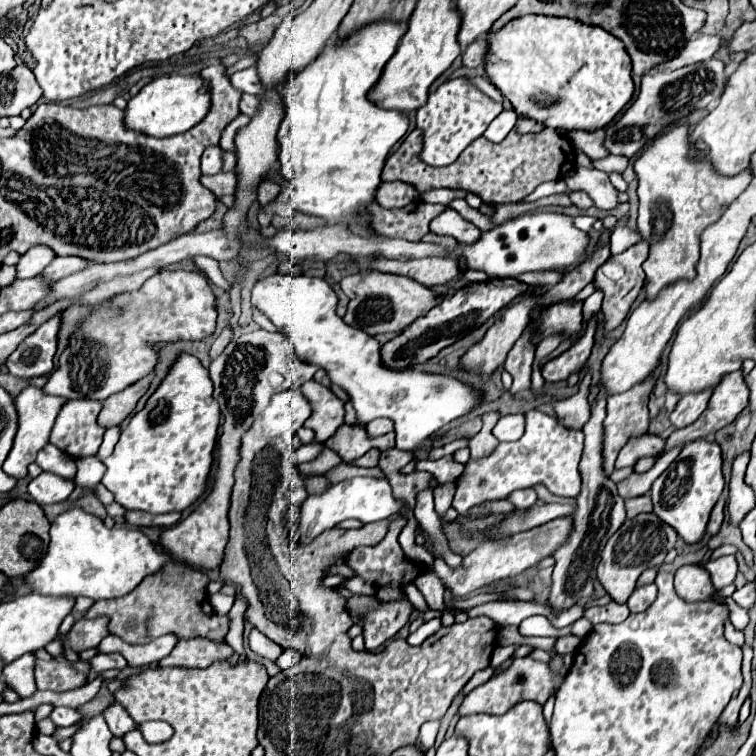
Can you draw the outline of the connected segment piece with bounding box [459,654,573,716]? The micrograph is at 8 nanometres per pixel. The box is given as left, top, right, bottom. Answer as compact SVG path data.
M567 654L565 670L561 674L553 674L547 664L531 660L529 656L527 658L515 658L513 664L505 672L501 672L499 676L493 676L491 680L487 680L485 684L473 688L465 696L463 704L459 706L459 716L469 716L469 714L477 714L477 712L503 714L503 712L507 712L519 700L537 700L537 702L545 704L545 700L549 698L553 688L559 688L559 684L563 682L563 678L565 678L565 674L567 674L567 670L571 666L571 658L573 658L573 654Z

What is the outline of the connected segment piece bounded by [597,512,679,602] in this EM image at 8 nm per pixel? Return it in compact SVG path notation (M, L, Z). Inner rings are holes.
M653 512L637 514L635 518L627 518L623 522L623 526L605 544L603 558L597 568L597 578L615 602L627 602L629 594L635 588L637 578L645 570L661 566L665 562L667 552L671 548L675 548L677 542L679 542L677 532L671 526L667 526L665 522L661 522L661 518L657 518L657 514L653 514Z

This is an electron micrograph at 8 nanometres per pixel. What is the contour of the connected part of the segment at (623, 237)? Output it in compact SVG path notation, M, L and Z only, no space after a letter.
M627 226L625 228L617 228L611 234L611 256L617 256L621 252L625 252L629 246L637 244L641 240L639 232L631 232Z

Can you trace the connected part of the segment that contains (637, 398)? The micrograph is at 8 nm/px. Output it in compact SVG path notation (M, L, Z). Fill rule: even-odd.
M659 368L655 374L633 386L631 390L623 394L615 394L607 400L607 418L605 418L605 462L603 470L605 476L613 472L613 462L621 446L629 440L633 434L643 434L649 428L649 410L647 400L655 386L655 380L659 376Z

